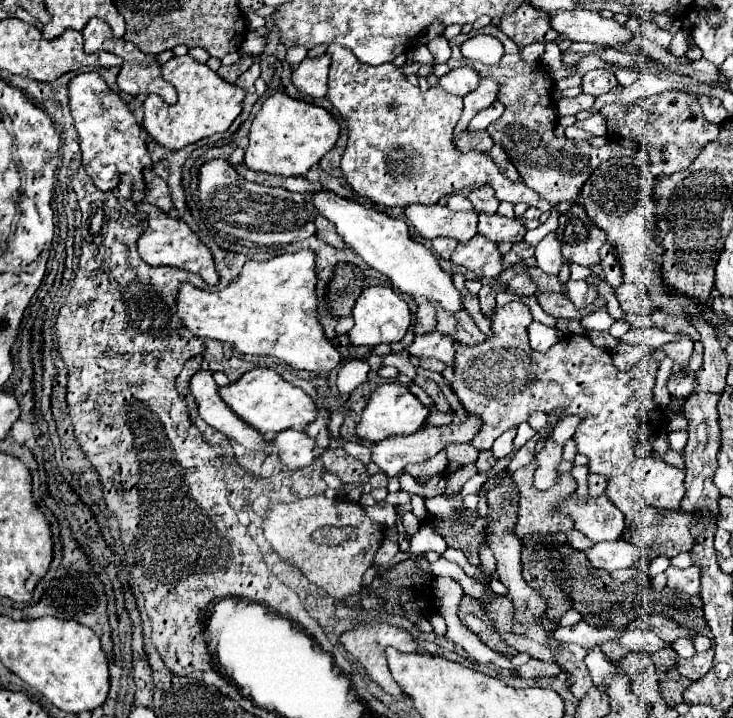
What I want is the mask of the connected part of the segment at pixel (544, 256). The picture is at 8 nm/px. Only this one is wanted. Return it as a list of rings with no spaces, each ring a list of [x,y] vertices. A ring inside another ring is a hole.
[[[556,233],[545,236],[535,247],[537,267],[545,270],[549,275],[558,275],[561,266],[565,262],[561,253],[561,243],[558,243]]]

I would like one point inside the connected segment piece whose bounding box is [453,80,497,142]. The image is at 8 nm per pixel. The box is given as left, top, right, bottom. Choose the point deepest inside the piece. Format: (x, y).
(486, 92)

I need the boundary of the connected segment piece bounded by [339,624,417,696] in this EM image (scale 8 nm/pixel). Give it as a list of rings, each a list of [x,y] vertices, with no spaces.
[[[357,624],[357,626],[353,626],[351,630],[347,630],[347,632],[343,632],[343,634],[339,636],[339,644],[355,658],[355,662],[359,662],[359,664],[365,668],[367,676],[369,676],[377,686],[381,686],[381,688],[383,688],[387,694],[391,694],[391,696],[403,696],[403,690],[401,690],[399,684],[391,678],[391,672],[389,672],[389,668],[387,668],[385,648],[391,646],[405,653],[417,652],[417,644],[415,644],[413,636],[411,636],[407,630],[395,628],[395,626],[391,626],[391,624]]]

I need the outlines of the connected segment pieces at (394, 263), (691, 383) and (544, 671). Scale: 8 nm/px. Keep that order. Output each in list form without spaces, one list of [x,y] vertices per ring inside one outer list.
[[[329,190],[305,194],[305,200],[311,202],[321,216],[325,216],[329,222],[335,224],[337,234],[341,238],[345,238],[345,244],[357,256],[361,256],[365,260],[365,264],[369,264],[371,268],[389,276],[393,286],[399,288],[403,294],[409,294],[417,300],[437,300],[449,312],[457,312],[463,308],[461,294],[453,286],[451,276],[439,268],[431,250],[427,250],[423,244],[411,240],[405,220],[391,218],[385,212],[379,212],[375,208],[365,208],[363,204],[341,198]]]
[[[677,374],[675,378],[669,378],[669,384],[667,384],[667,390],[671,392],[671,396],[687,396],[691,394],[693,388],[695,388],[695,374],[689,374],[689,376]]]
[[[531,658],[525,666],[517,668],[517,674],[521,678],[541,678],[541,676],[557,676],[561,672],[561,668],[553,662],[543,662],[543,660],[535,660]]]

